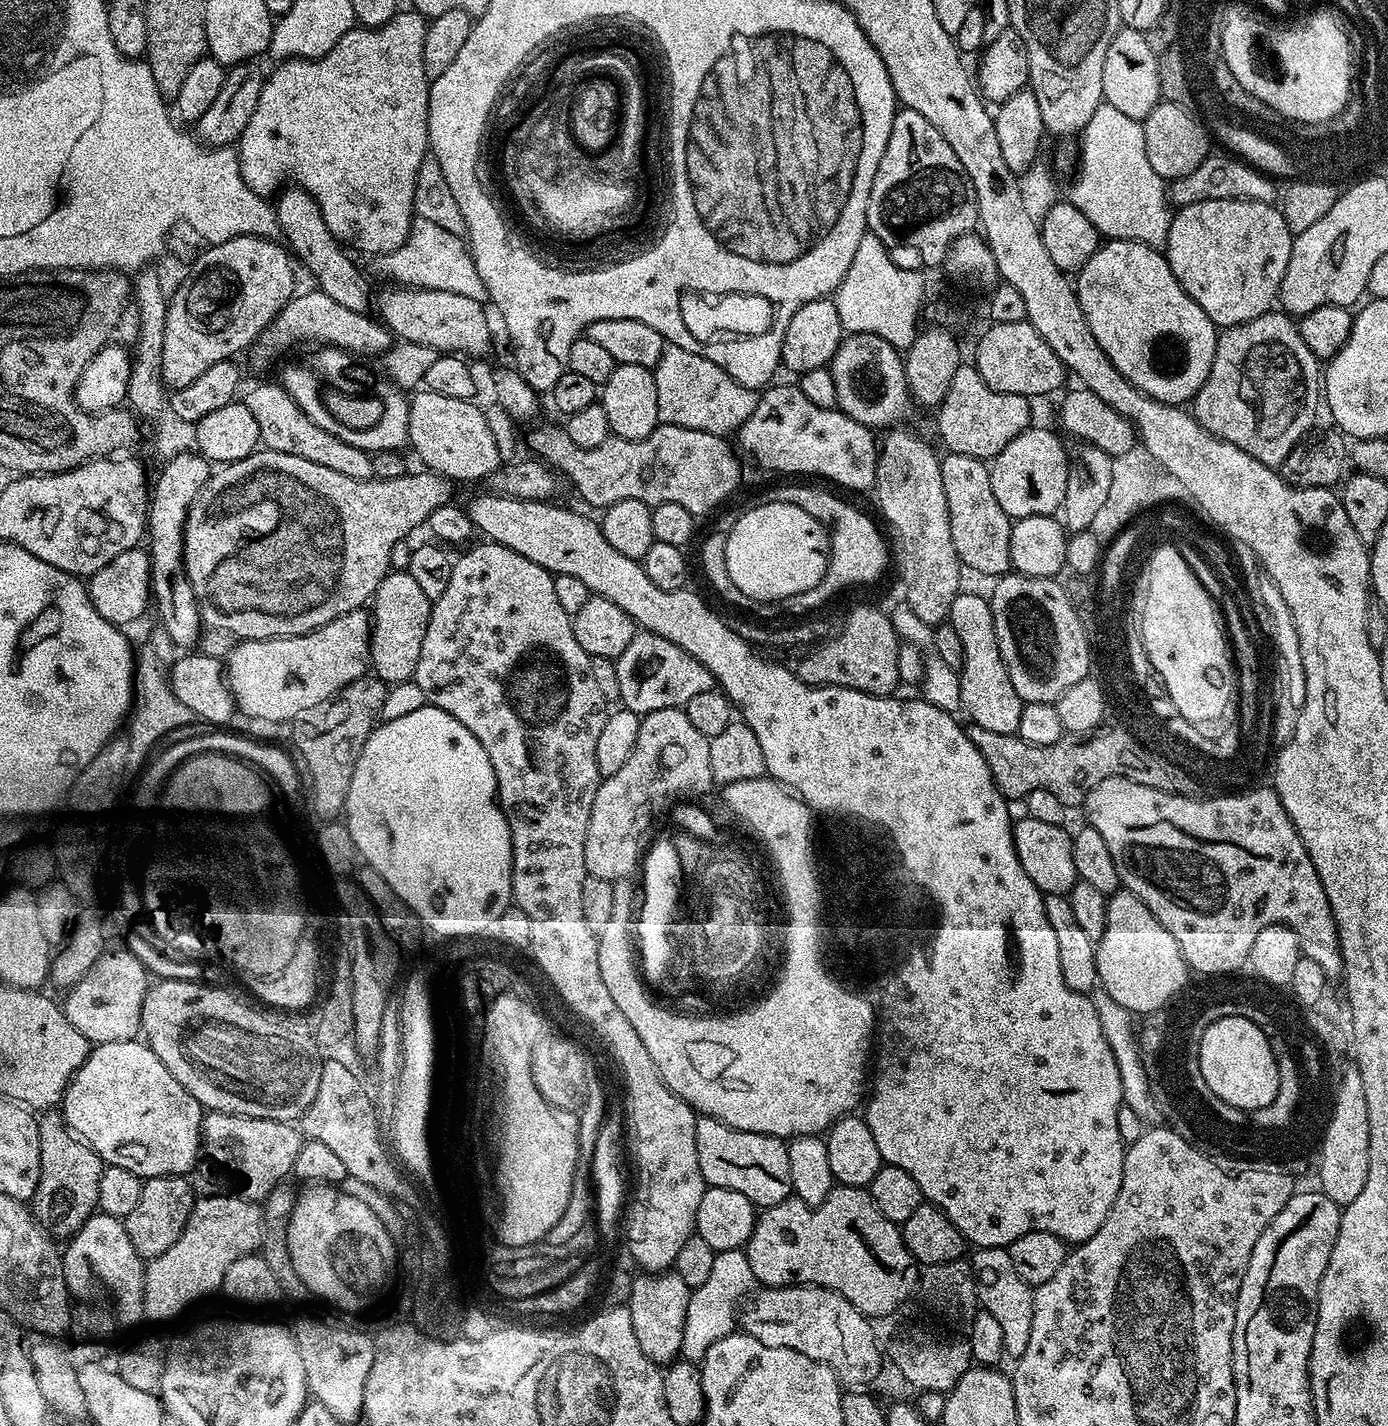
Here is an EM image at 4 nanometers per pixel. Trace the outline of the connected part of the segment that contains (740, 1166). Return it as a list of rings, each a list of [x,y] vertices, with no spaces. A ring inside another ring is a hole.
[[[700,1116],[696,1121],[696,1145],[698,1146],[698,1164],[702,1170],[705,1185],[738,1190],[738,1194],[746,1194],[746,1198],[750,1198],[750,1202],[761,1209],[773,1208],[778,1202],[792,1196],[790,1154],[787,1143],[781,1137],[738,1130],[723,1124],[713,1116]]]

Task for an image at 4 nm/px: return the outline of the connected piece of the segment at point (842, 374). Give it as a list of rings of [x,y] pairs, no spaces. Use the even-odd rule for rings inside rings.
[[[869,332],[845,335],[830,367],[834,374],[834,386],[838,386],[836,408],[854,418],[854,422],[873,430],[888,430],[904,422],[908,411],[914,408],[903,355],[880,336]]]

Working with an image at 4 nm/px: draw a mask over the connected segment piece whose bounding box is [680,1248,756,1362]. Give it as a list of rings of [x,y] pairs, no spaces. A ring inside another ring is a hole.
[[[735,1248],[717,1252],[710,1278],[706,1278],[702,1286],[692,1289],[690,1306],[686,1306],[686,1326],[682,1330],[680,1347],[683,1359],[699,1362],[704,1359],[710,1346],[714,1346],[714,1342],[732,1335],[738,1324],[738,1309],[755,1284],[754,1270],[750,1270],[747,1251]]]

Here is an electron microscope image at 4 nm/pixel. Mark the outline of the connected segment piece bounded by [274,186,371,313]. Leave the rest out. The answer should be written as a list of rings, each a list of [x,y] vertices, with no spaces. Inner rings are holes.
[[[285,187],[274,202],[281,233],[288,238],[291,251],[304,262],[314,276],[319,291],[333,298],[334,302],[349,307],[355,313],[368,312],[370,307],[370,286],[355,262],[344,252],[345,248],[336,236],[330,234],[325,216],[317,202],[304,188]],[[276,199],[278,199],[276,201]]]

